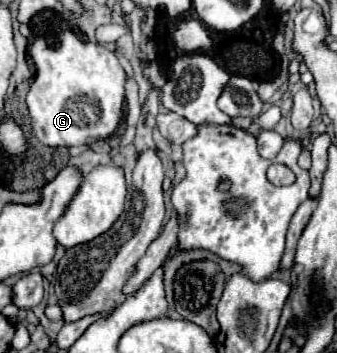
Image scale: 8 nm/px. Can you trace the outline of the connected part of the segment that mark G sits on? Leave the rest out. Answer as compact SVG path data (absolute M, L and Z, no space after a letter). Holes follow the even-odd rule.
M55 16L49 18L45 26L51 34L37 34L29 50L37 74L27 94L27 108L37 140L47 146L69 148L89 146L97 140L109 138L123 116L123 66L111 48L95 42L81 42L73 32L57 30L59 20ZM95 72L99 72L99 80L95 78Z

